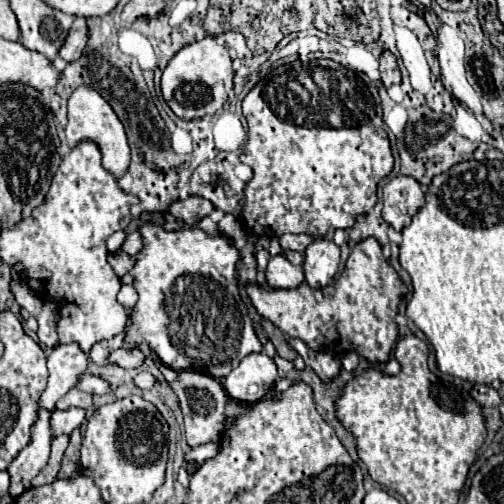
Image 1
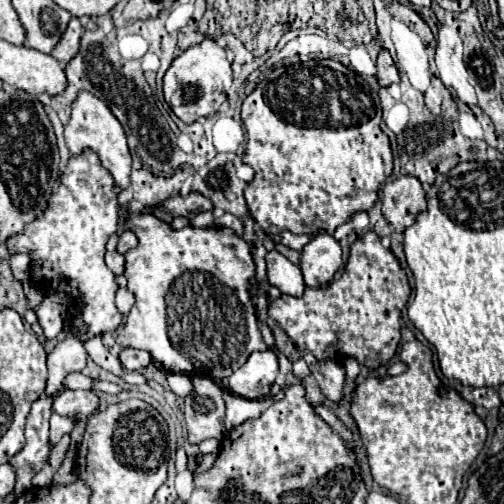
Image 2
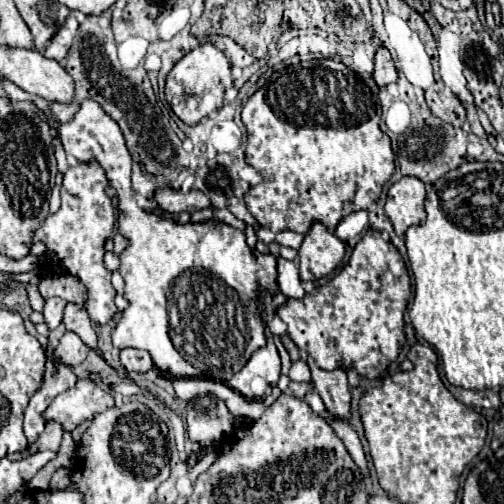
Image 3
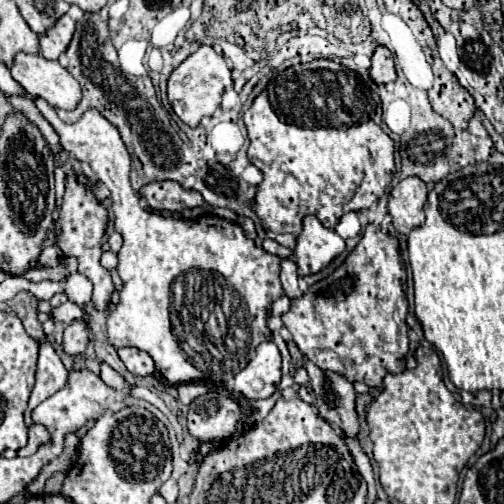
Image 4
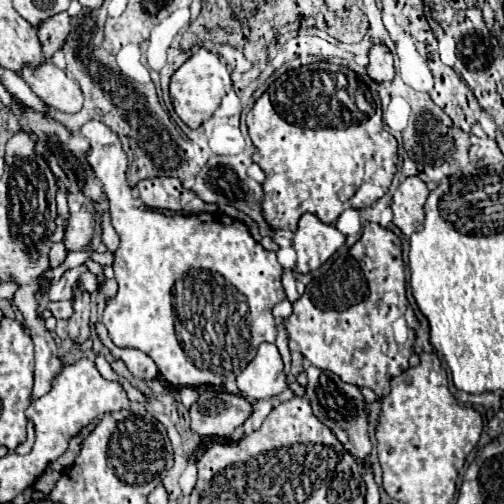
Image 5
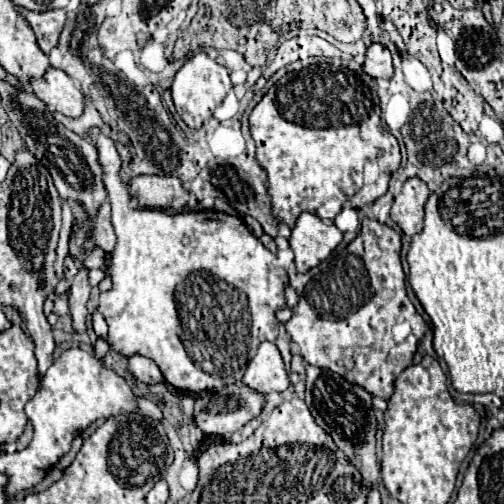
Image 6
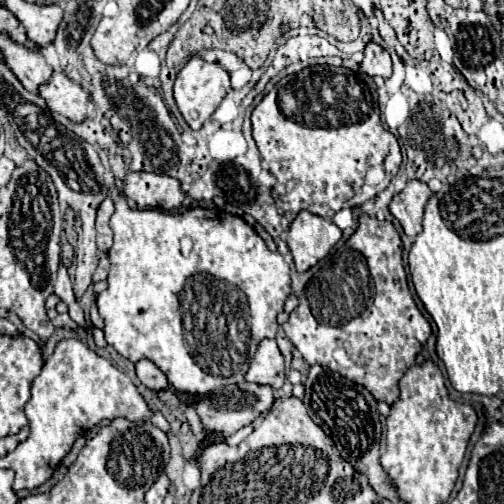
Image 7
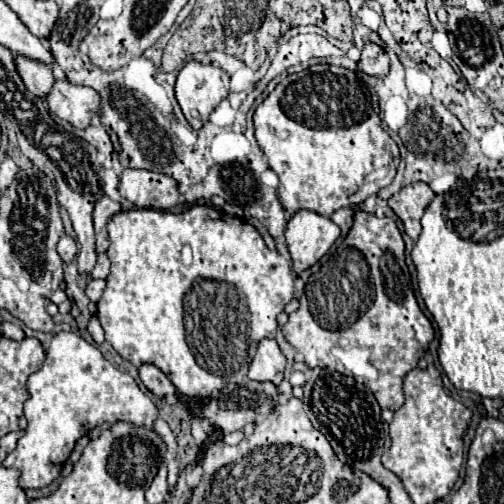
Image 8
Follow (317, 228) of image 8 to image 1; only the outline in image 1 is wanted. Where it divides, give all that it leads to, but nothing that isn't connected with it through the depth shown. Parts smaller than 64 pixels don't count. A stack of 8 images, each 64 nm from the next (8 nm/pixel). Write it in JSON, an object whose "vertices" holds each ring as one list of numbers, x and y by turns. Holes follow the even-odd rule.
{"vertices":[[316,238,304,252,304,276,306,284,312,288,328,286,340,266,340,248,334,240]]}

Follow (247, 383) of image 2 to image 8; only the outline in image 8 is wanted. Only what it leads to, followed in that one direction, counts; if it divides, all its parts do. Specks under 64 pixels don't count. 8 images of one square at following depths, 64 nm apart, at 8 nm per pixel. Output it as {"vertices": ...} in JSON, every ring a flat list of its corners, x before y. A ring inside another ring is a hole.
{"vertices":[[264,338,258,344,258,352,256,352,254,360,250,362,248,376,252,380,258,380,258,382,268,380,268,382,280,384,284,378,284,368,286,368,286,356,278,348,276,340]]}

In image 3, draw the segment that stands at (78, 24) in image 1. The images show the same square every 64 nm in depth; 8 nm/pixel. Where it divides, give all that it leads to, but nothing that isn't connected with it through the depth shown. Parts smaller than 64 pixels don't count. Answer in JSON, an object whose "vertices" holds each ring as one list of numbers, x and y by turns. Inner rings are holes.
{"vertices":[[68,16,68,20,60,26,60,32,56,32,56,36,48,42,48,46,44,50,44,56,52,58,52,60,58,60,58,62,62,58,66,58,76,32,78,32,78,22,76,22,74,16]]}

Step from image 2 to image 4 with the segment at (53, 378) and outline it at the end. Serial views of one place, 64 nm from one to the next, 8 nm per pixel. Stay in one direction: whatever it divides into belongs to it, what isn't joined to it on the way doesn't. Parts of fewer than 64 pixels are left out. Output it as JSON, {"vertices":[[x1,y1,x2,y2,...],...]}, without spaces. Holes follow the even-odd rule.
{"vertices":[[74,320,64,330,64,350,72,356,84,354,86,344,90,342,90,330,84,320]]}

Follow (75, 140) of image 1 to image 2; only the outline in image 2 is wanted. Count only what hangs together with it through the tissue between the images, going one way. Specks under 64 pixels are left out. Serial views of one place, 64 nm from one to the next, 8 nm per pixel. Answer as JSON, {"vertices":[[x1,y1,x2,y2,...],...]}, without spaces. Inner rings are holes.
{"vertices":[[80,92,78,94,78,98,72,104,72,118,64,126,64,140,66,140,66,146,68,146,72,156,78,156,84,150,96,152,102,166,112,174,114,184,120,190,128,188,132,158,130,158,130,152,128,152,126,136,124,136,124,130,122,130,120,122,116,120,116,116,108,110,108,106,100,98,92,96,90,92]]}

